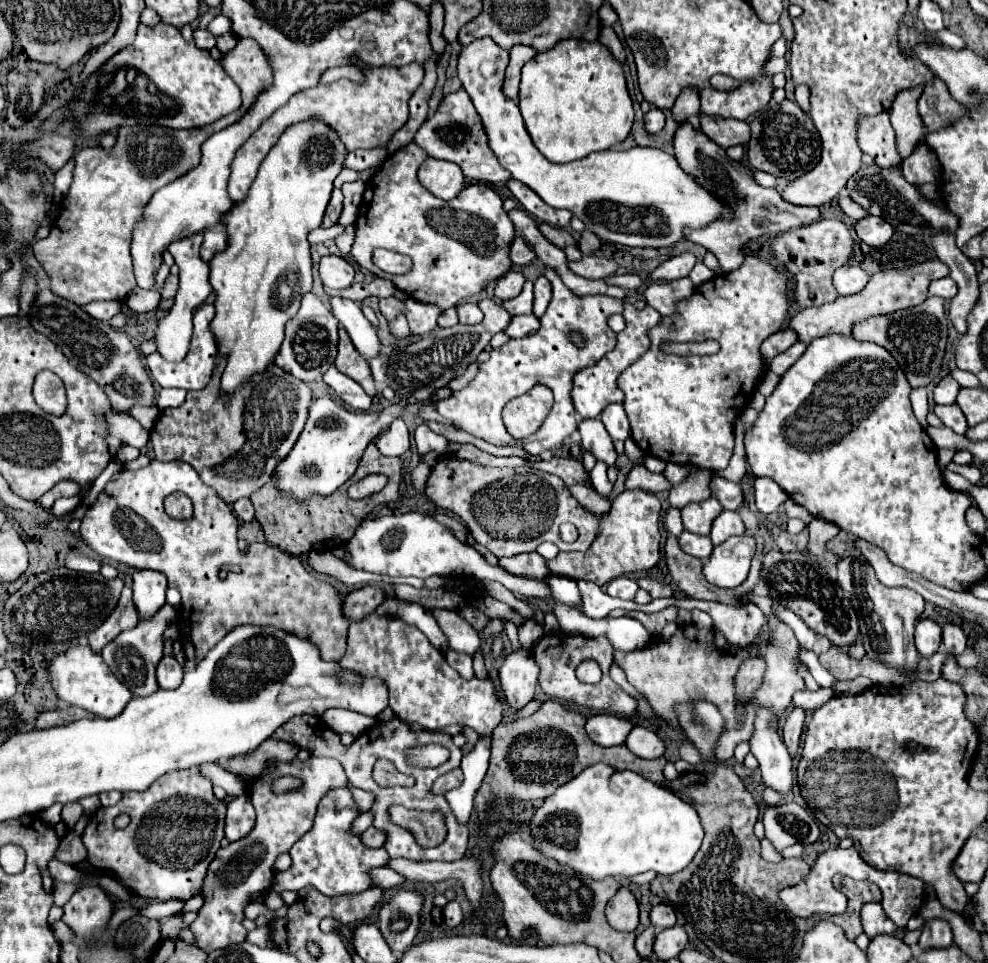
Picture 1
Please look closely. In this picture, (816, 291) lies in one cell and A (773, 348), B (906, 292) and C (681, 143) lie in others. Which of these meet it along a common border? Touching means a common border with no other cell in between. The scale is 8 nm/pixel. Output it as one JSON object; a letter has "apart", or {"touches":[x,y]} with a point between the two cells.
{"A":"apart","B":{"touches":[818,305]},"C":{"touches":[800,226]}}

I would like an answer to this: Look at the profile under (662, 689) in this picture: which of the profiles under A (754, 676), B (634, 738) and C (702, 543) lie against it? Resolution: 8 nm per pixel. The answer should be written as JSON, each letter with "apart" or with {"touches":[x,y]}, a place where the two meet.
{"A":{"touches":[734,678]},"B":"apart","C":"apart"}

